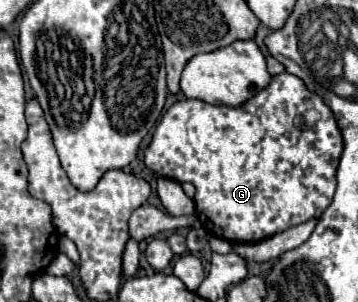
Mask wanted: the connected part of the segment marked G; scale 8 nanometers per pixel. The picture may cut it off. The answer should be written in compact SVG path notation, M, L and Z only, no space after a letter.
M288 72L276 74L272 76L270 84L266 88L262 88L262 92L258 92L254 98L246 100L246 104L240 104L238 108L230 108L230 106L216 106L216 104L206 104L202 100L178 100L174 102L162 116L160 124L156 126L154 134L152 134L152 142L146 146L144 150L144 164L146 168L150 168L156 176L164 176L164 178L174 178L176 182L192 182L196 186L196 214L198 220L202 222L202 226L206 230L212 230L212 236L224 238L228 242L258 242L264 238L270 238L274 234L280 234L296 224L302 224L306 220L312 218L320 218L322 212L330 206L330 200L334 196L336 190L336 168L338 168L338 160L342 154L342 134L336 126L336 120L332 116L332 110L322 102L322 98L310 90L306 90L304 82Z

